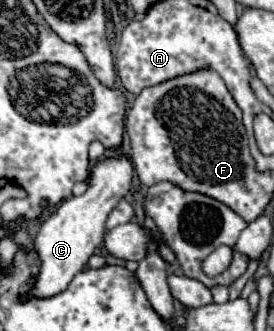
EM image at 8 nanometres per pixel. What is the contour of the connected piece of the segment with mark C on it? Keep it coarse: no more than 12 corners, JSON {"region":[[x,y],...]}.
{"region":[[127,155],[95,161],[87,191],[61,201],[33,251],[33,297],[53,297],[103,243],[131,191]]}

